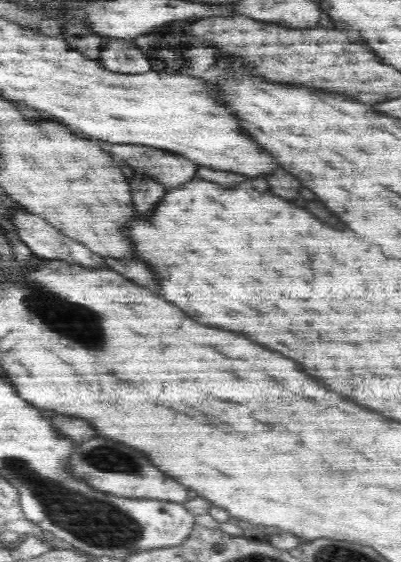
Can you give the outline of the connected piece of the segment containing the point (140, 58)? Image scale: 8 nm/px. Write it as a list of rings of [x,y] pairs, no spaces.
[[[112,40],[106,44],[106,48],[100,50],[100,62],[104,68],[112,72],[146,72],[150,70],[150,60],[142,54],[140,48],[132,48],[122,40]]]

